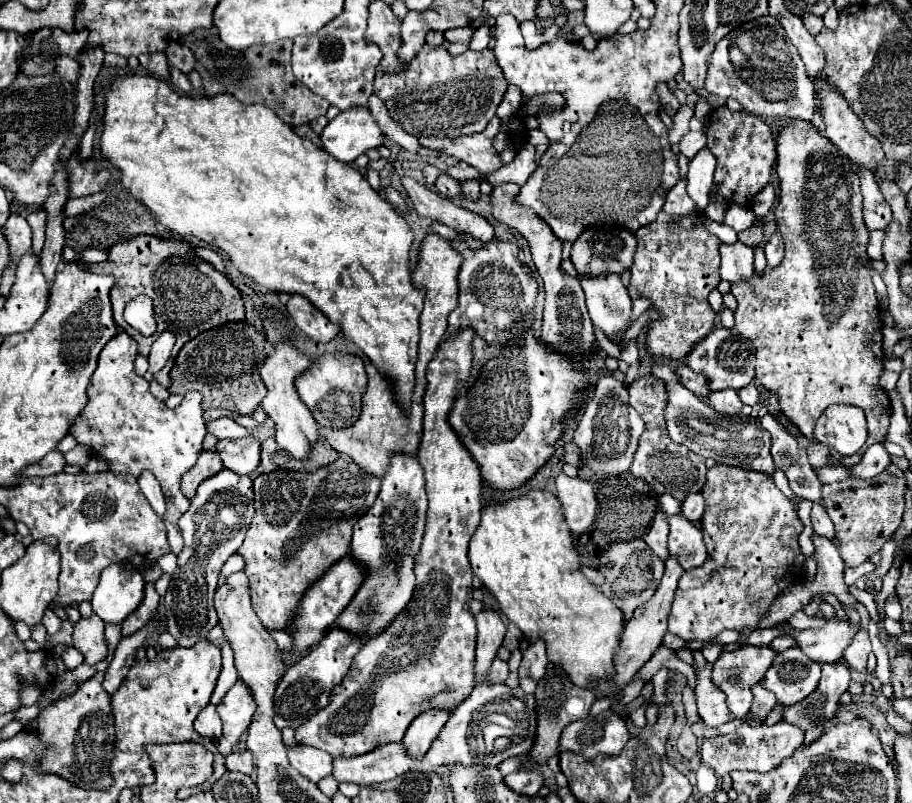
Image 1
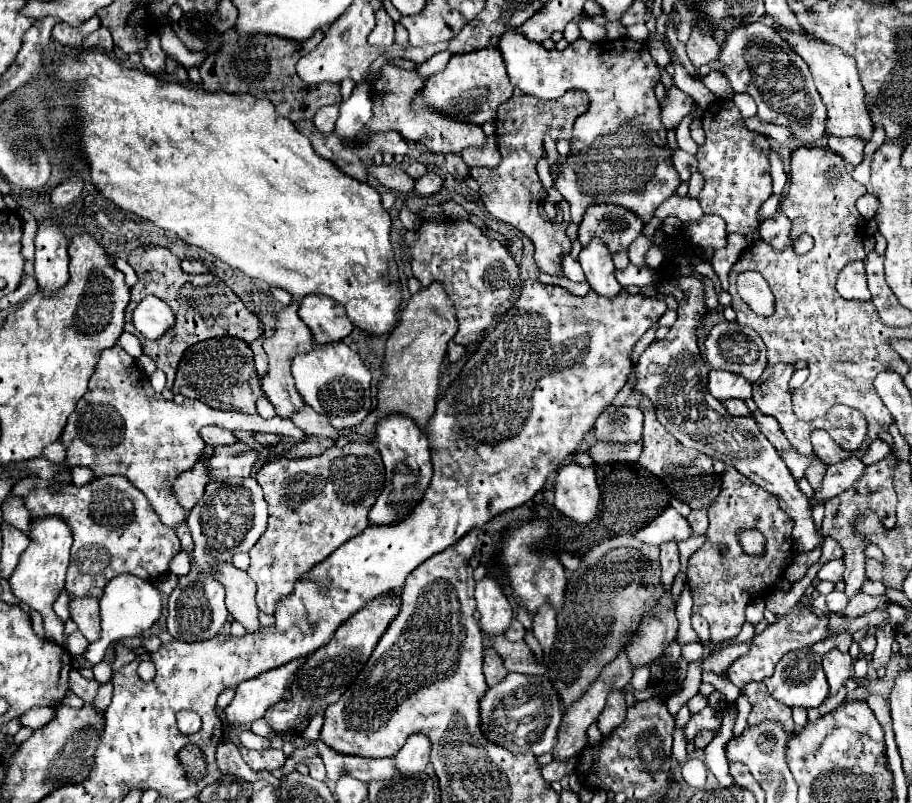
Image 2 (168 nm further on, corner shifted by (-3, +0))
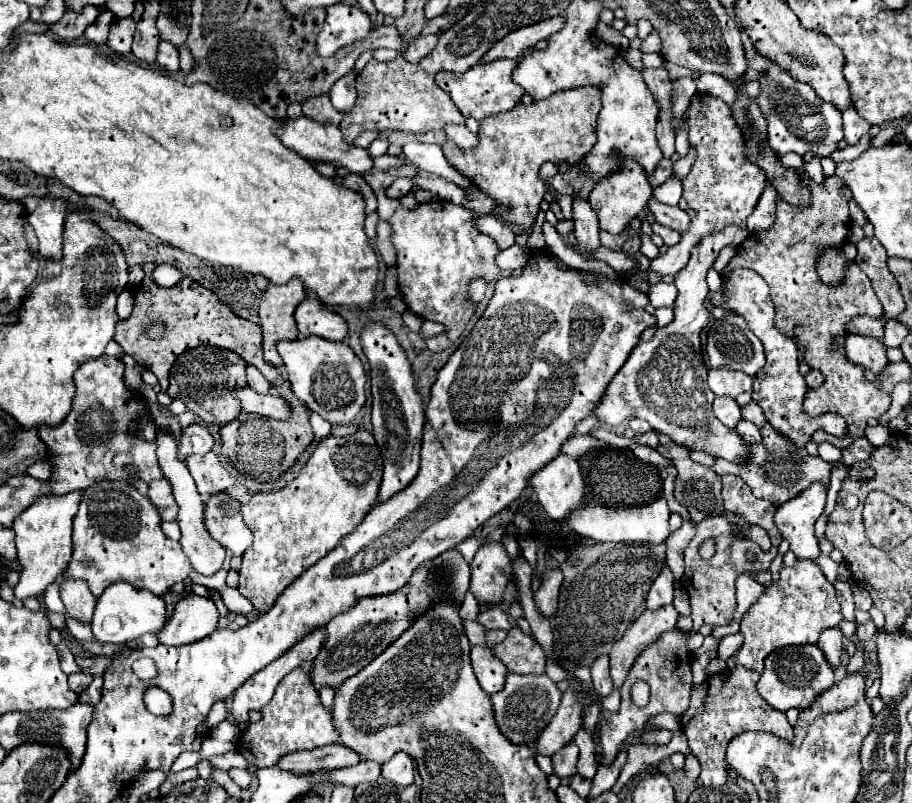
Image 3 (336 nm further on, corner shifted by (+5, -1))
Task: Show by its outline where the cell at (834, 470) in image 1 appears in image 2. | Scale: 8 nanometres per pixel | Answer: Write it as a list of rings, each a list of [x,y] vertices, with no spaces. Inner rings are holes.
[[[785,452],[785,454],[783,454],[783,460],[785,460],[785,464],[791,468],[791,472],[793,472],[793,476],[795,476],[797,480],[803,478],[805,470],[807,470],[809,464],[813,462],[809,456],[801,456],[799,452]]]

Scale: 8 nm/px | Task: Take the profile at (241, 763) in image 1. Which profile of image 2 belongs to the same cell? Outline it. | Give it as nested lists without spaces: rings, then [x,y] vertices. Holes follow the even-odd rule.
[[[241,748],[241,754],[243,754],[243,760],[249,764],[249,768],[253,770],[277,770],[285,764],[285,754],[283,750],[275,750],[275,748],[269,748],[269,750],[247,750],[247,748]]]

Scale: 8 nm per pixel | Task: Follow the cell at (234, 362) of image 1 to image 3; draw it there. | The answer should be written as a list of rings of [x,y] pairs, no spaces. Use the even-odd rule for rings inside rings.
[[[197,347],[185,351],[181,357],[177,357],[171,377],[169,377],[169,395],[173,399],[181,399],[189,411],[193,411],[197,417],[201,417],[205,423],[217,423],[225,425],[241,413],[241,405],[235,397],[237,389],[247,385],[245,377],[247,363],[231,351],[219,349],[219,347]]]

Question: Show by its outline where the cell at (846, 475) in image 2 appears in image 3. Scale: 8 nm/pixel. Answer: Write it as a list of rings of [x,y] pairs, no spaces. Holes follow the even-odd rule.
[[[813,483],[799,497],[783,503],[775,511],[775,525],[783,539],[791,543],[791,551],[801,559],[815,559],[819,555],[813,525],[823,513],[827,489],[821,483]]]

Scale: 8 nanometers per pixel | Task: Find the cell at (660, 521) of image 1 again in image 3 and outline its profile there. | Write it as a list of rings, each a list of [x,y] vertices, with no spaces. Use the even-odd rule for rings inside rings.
[[[663,567],[661,575],[649,589],[647,609],[659,609],[663,605],[669,605],[671,601],[673,601],[673,573],[669,571],[669,567]]]

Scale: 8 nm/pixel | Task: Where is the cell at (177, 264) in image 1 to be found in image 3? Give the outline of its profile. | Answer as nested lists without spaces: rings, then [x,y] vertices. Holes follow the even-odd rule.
[[[143,265],[145,269],[145,281],[141,283],[137,295],[135,295],[135,307],[133,313],[127,321],[117,323],[115,331],[115,341],[123,347],[125,355],[131,355],[143,369],[149,369],[161,385],[161,391],[167,391],[169,387],[169,371],[177,359],[187,349],[195,349],[199,345],[213,345],[221,349],[235,351],[239,357],[243,357],[249,365],[255,365],[267,381],[271,381],[279,395],[289,403],[291,407],[291,417],[285,421],[273,421],[273,429],[281,433],[281,437],[297,437],[301,443],[293,443],[293,449],[307,449],[313,443],[313,429],[309,423],[311,409],[305,409],[303,401],[297,401],[293,397],[293,391],[289,389],[289,381],[285,373],[281,373],[275,365],[269,365],[263,359],[261,351],[261,327],[257,323],[245,321],[243,317],[237,317],[227,305],[223,305],[215,293],[205,289],[203,285],[195,283],[193,279],[183,279],[181,283],[163,289],[151,281],[151,271],[155,265]],[[153,323],[165,323],[165,333],[161,333],[155,339],[147,337],[147,327]]]

